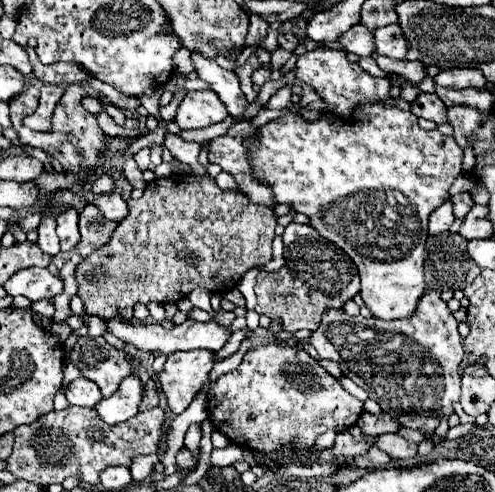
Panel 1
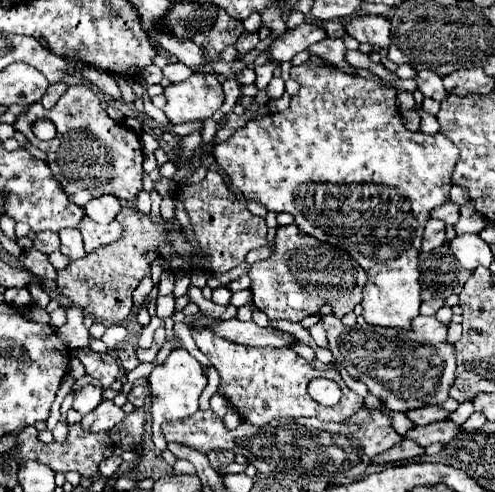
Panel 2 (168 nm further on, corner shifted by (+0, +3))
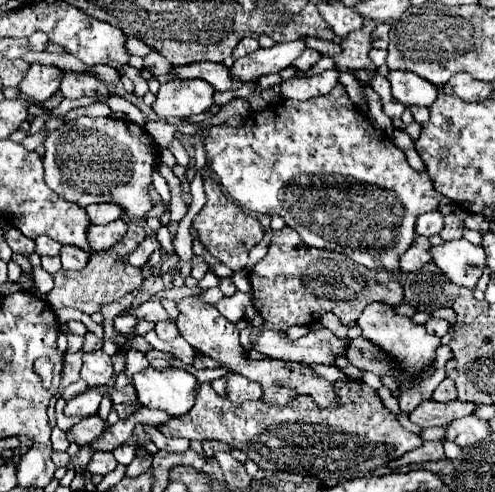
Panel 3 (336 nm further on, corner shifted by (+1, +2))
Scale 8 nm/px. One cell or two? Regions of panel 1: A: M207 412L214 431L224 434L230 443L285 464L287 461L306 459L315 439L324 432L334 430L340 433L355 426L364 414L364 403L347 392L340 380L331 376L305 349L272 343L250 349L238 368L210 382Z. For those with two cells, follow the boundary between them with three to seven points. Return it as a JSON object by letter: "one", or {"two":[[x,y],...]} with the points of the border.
{"A":"one"}

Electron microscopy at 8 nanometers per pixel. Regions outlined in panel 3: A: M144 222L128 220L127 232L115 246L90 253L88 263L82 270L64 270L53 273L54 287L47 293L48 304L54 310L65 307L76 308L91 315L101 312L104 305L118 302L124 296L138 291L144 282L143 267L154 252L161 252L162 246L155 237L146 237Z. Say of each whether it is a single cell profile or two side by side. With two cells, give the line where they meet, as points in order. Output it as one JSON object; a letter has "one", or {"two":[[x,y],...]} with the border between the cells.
{"A":{"two":[[147,237],[126,259],[132,265],[140,268]]}}

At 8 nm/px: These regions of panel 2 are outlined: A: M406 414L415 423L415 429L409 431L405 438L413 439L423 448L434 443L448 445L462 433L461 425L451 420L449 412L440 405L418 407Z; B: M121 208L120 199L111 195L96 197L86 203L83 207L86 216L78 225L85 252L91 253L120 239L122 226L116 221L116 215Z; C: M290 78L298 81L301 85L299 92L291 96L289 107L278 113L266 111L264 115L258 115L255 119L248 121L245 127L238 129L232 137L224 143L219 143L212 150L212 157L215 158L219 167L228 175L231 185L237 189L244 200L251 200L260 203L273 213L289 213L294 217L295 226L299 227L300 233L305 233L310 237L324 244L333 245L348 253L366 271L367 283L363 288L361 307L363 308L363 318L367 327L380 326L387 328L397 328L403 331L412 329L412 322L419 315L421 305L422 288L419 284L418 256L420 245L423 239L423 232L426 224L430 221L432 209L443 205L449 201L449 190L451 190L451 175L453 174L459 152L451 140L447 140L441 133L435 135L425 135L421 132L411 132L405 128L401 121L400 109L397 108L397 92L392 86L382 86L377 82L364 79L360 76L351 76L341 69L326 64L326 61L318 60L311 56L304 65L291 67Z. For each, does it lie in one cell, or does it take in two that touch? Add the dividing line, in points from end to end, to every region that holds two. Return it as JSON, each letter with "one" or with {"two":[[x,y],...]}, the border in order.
{"A":{"two":[[449,418],[432,422],[415,426]]},"B":{"two":[[85,216],[100,223],[108,223],[115,220]]},"C":"one"}

